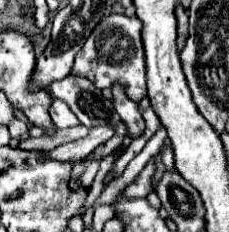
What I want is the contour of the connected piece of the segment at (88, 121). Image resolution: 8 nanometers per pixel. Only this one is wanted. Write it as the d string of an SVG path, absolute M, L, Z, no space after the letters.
M64 77L60 81L54 81L50 85L50 93L58 99L62 99L70 111L78 117L78 121L86 127L98 127L98 125L116 125L120 121L118 113L112 107L112 101L108 101L92 81L84 77Z

